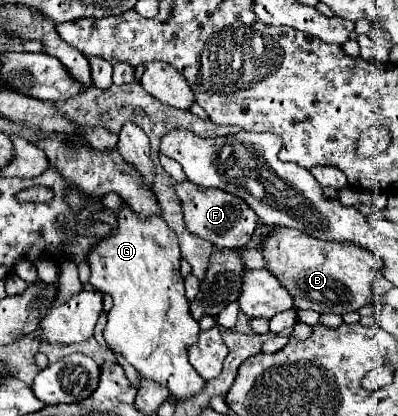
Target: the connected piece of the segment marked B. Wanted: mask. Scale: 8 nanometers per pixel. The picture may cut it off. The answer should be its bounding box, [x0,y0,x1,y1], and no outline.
[263,227,381,315]

